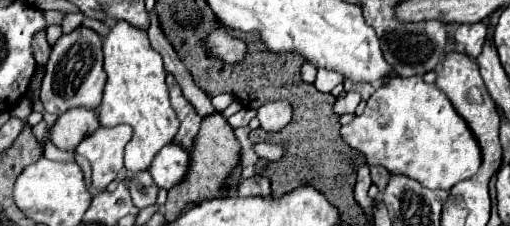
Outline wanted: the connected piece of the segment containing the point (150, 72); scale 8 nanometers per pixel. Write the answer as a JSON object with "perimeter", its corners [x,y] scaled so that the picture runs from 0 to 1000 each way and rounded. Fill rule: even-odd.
{"perimeter":[[[229,84],[202,173],[206,235],[206,323],[210,367],[202,403],[202,456],[194,491],[194,535],[202,562],[225,562],[249,544],[261,562],[261,606],[245,650],[245,748],[249,783],[276,748],[288,748],[304,677],[339,624],[351,571],[351,527],[331,465],[331,412],[324,376],[327,314],[320,305],[316,243],[296,208],[288,137],[257,111],[245,84]]]}

